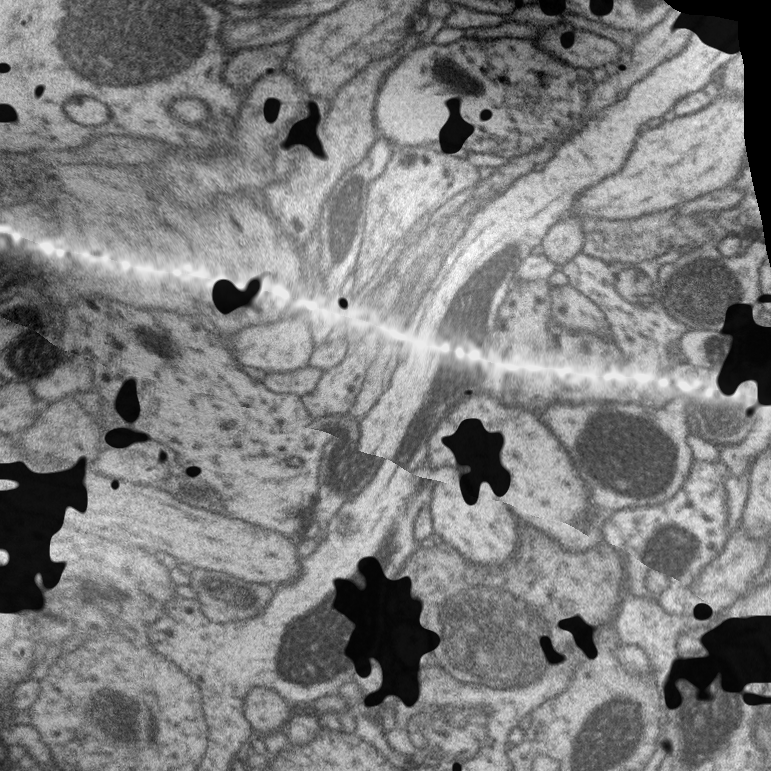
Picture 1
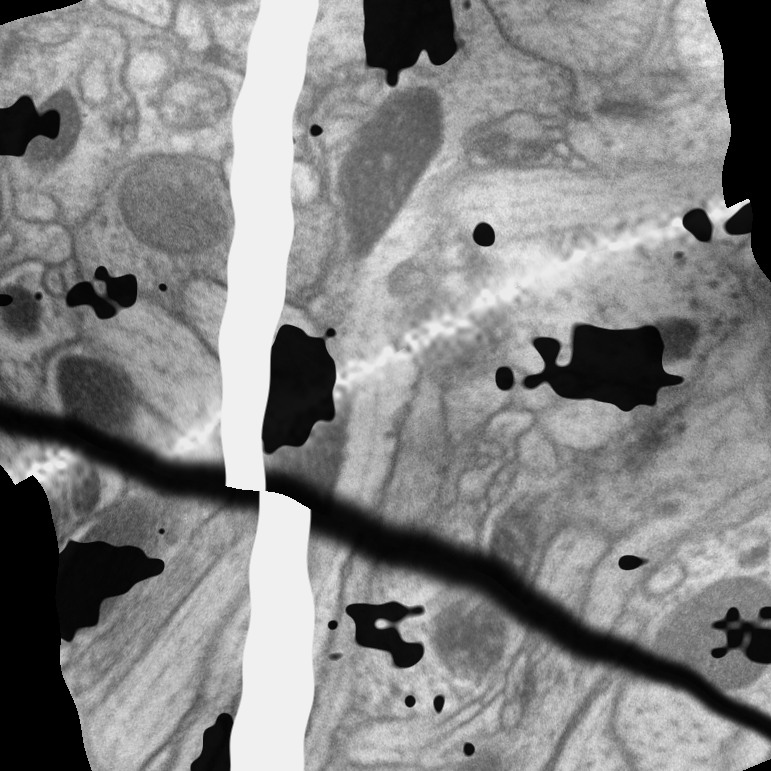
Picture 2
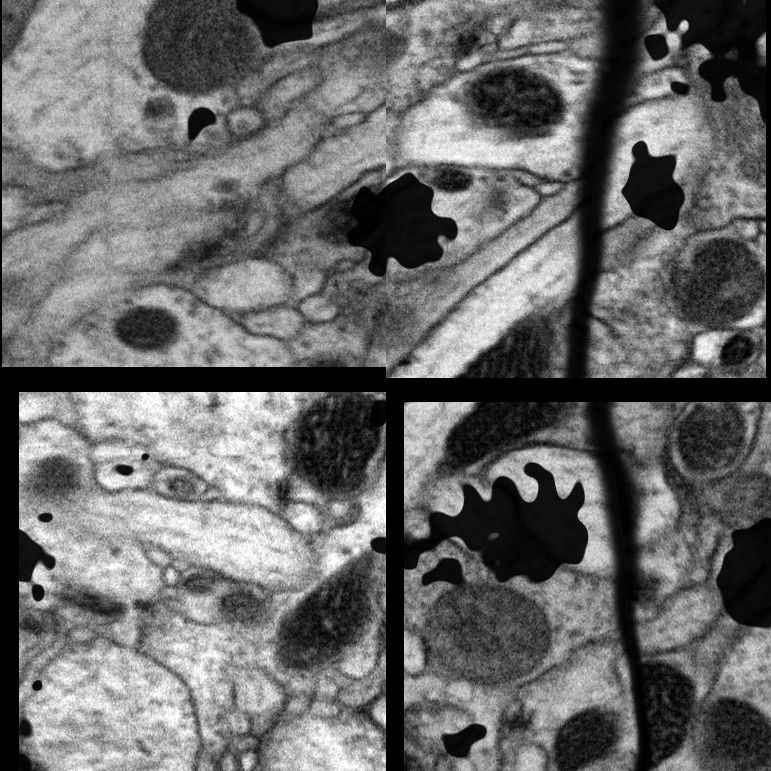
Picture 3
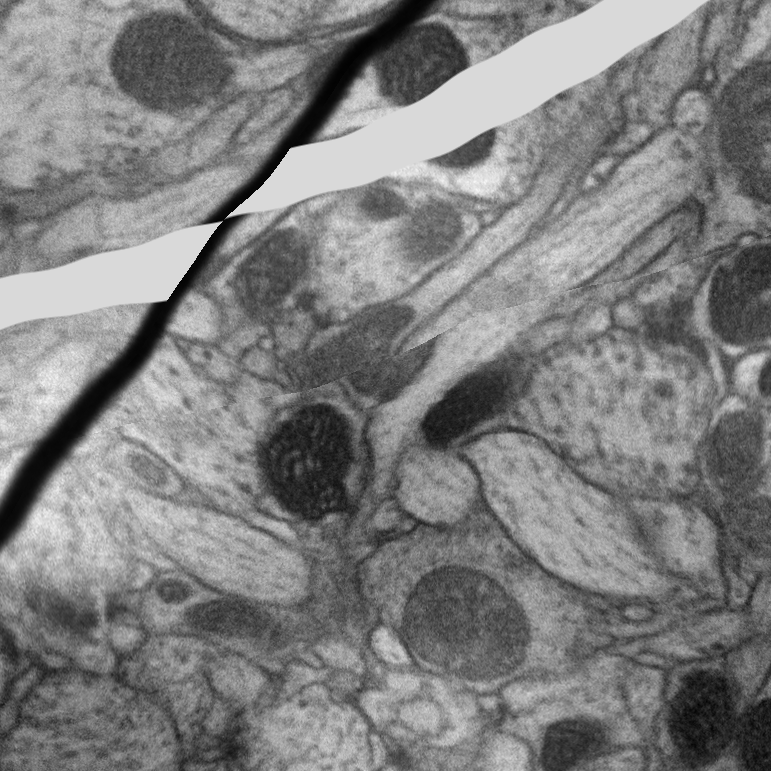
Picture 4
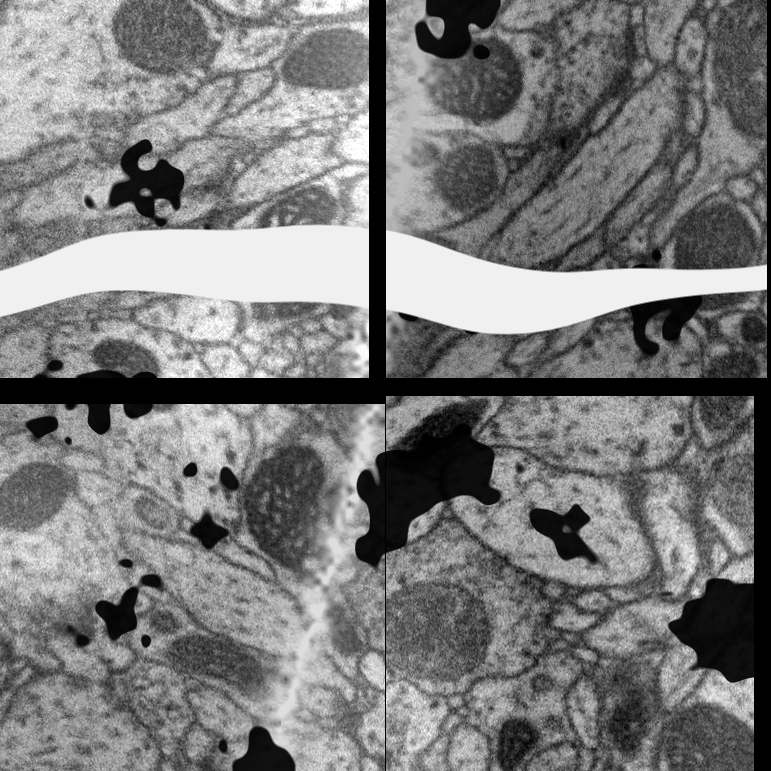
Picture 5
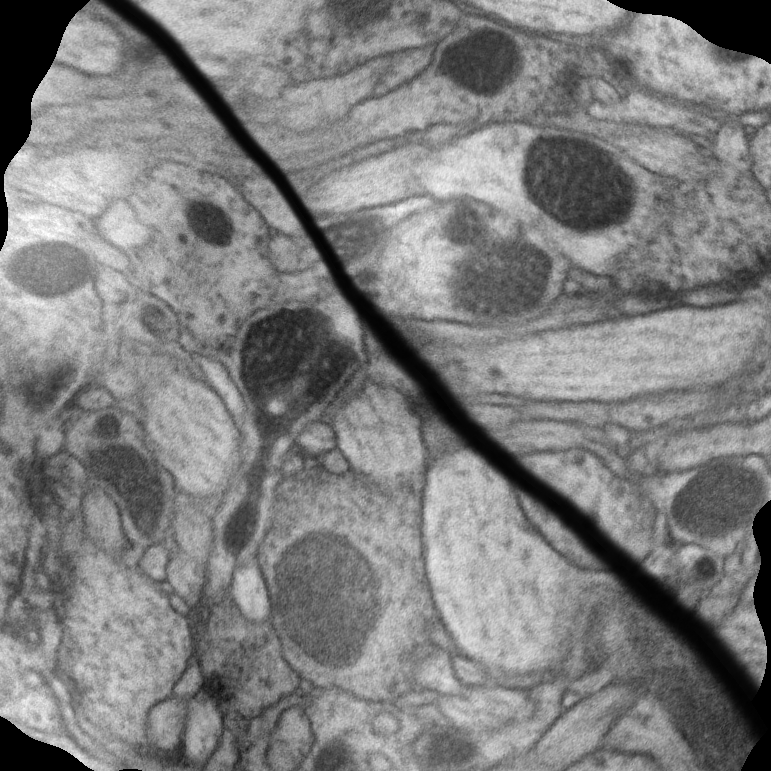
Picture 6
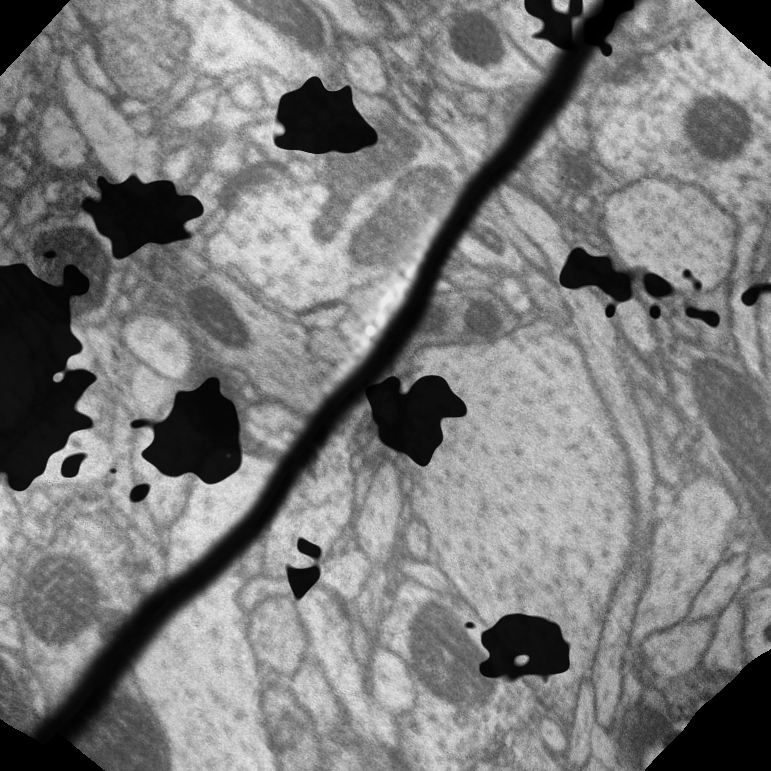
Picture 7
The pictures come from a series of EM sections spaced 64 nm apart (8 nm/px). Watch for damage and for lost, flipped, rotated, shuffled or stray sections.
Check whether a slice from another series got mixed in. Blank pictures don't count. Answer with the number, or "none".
7

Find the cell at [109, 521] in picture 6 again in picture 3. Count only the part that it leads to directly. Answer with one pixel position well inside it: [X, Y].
[258, 693]

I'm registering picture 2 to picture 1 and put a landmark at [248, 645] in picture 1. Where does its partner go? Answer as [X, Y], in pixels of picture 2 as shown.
[474, 100]

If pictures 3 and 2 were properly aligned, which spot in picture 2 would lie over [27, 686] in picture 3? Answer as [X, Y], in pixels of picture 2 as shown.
[658, 15]

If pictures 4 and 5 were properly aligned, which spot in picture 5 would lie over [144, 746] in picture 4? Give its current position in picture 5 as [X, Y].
[129, 757]

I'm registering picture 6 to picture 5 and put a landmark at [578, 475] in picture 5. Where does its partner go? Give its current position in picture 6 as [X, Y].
[538, 538]

